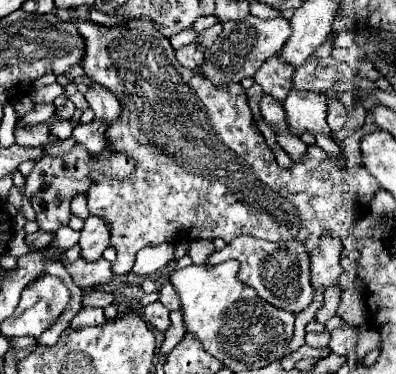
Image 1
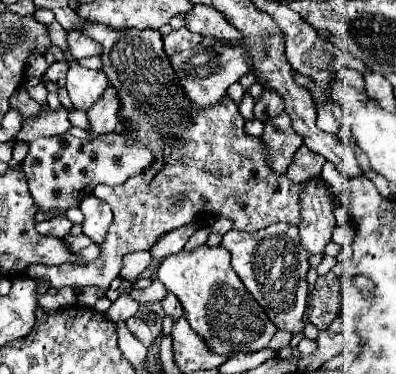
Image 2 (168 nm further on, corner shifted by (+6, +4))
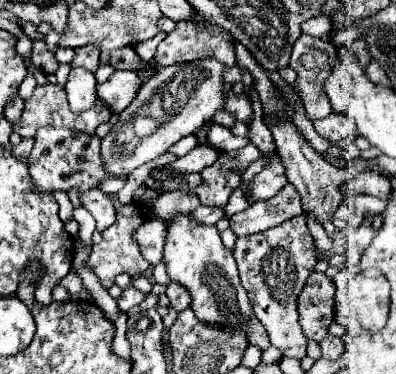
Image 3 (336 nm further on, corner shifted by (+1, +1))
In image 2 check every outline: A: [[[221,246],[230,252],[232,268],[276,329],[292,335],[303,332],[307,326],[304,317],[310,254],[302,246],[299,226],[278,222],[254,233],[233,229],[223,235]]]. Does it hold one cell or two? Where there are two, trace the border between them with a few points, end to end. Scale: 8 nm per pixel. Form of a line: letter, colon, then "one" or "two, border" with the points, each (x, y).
A: one

